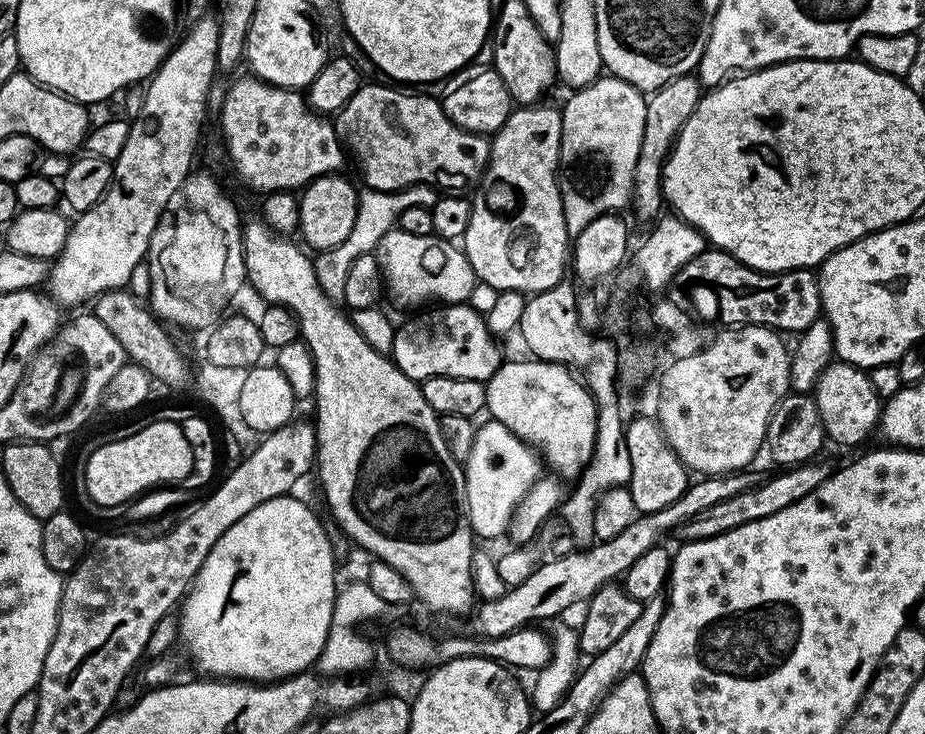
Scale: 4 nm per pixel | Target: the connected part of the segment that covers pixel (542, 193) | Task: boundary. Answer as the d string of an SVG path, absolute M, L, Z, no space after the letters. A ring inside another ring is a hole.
M549 102L513 107L506 122L491 137L488 168L471 197L470 226L462 237L462 251L477 281L488 283L498 292L518 291L535 294L548 291L565 279L564 263L570 260L570 233L564 217L560 193L560 147L562 112Z

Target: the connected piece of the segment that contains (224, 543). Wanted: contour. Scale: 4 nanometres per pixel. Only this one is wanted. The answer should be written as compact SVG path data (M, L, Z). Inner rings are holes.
M295 495L279 496L273 500L262 502L250 510L206 554L206 562L198 570L195 580L192 581L186 595L182 600L180 612L180 640L184 643L184 648L188 651L188 656L201 668L203 675L208 678L227 678L230 680L246 680L258 684L274 684L277 680L288 680L292 676L299 676L307 673L308 668L319 661L322 650L326 646L326 638L330 634L332 625L332 615L334 614L334 602L338 591L336 584L336 563L338 557L332 550L332 542L329 533L324 533L324 528L320 525L320 520L303 504L300 500L295 500Z

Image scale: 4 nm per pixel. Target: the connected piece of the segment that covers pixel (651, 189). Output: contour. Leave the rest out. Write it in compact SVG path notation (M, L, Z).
M689 74L666 82L666 86L662 86L647 97L646 126L642 134L638 162L634 166L634 186L630 205L631 211L636 211L636 216L640 220L655 221L665 207L664 161L668 159L668 154L676 142L676 135L682 130L686 118L694 114L701 95L702 85L699 75Z

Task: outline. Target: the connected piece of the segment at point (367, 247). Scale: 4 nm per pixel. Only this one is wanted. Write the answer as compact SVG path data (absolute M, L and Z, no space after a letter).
M413 186L402 192L379 192L373 188L361 191L358 195L358 210L354 214L354 230L350 230L350 234L346 234L346 239L338 242L338 246L321 251L315 257L318 286L322 286L324 293L333 302L343 301L346 278L350 274L354 258L373 255L379 249L384 235L397 227L402 210L410 210L410 206L431 208L437 199L437 189L432 186Z

